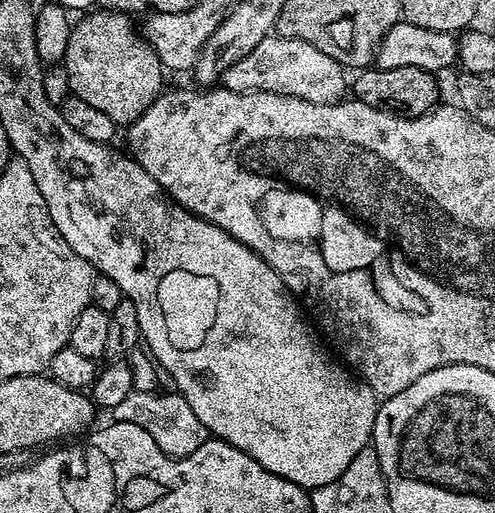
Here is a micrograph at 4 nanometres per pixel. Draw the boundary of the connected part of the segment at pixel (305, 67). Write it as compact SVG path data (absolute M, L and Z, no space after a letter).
M267 36L223 71L222 82L227 89L241 92L269 90L307 102L343 102L350 90L349 79L344 79L344 70L341 62L314 48L314 44L297 38Z

